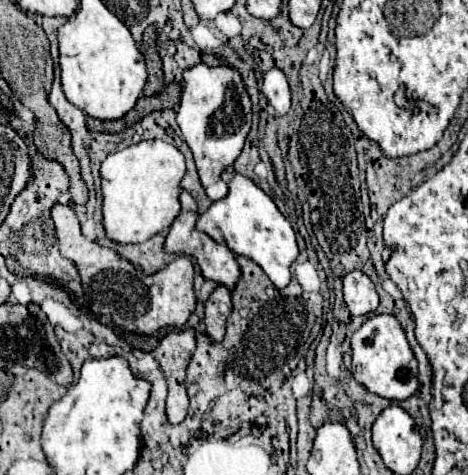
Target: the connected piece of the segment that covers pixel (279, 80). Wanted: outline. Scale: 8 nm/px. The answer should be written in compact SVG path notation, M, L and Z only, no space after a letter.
M270 68L262 80L262 94L268 98L270 106L284 116L290 110L290 86L288 78L280 68Z

